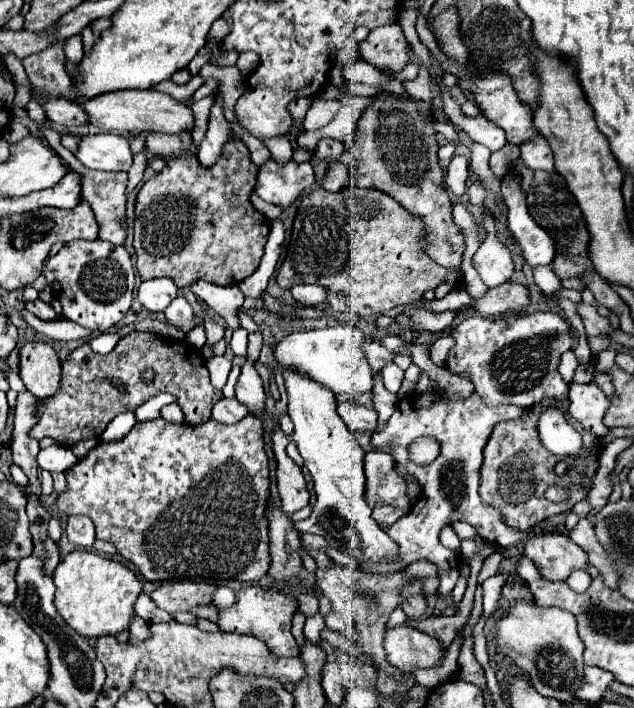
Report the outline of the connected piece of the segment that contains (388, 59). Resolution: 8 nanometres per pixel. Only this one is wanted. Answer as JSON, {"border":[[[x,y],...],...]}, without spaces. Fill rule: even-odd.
{"border":[[[399,23],[373,29],[359,45],[359,51],[367,63],[389,73],[399,73],[409,63],[411,55],[411,47]],[[385,63],[389,63],[389,67],[385,67]]]}

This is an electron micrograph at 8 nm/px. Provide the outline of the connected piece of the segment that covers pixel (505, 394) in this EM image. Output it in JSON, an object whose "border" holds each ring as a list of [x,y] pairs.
{"border":[[[507,313],[497,319],[473,315],[473,317],[465,319],[463,323],[459,323],[457,327],[453,327],[449,331],[449,335],[455,339],[455,345],[449,349],[449,355],[447,355],[449,369],[453,373],[467,371],[471,375],[477,395],[489,407],[497,407],[497,405],[505,403],[505,405],[519,405],[523,409],[529,409],[529,407],[541,403],[543,399],[567,401],[569,385],[561,379],[557,365],[559,365],[561,355],[567,349],[571,349],[573,341],[571,341],[571,327],[561,313],[529,313],[529,315]]]}

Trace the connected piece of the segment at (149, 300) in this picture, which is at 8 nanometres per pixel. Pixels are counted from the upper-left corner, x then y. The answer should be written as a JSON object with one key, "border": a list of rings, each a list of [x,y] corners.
{"border":[[[159,277],[159,279],[149,279],[149,281],[143,281],[139,285],[139,301],[145,309],[149,311],[165,311],[169,307],[169,303],[177,297],[179,293],[179,287],[169,281],[169,277]]]}

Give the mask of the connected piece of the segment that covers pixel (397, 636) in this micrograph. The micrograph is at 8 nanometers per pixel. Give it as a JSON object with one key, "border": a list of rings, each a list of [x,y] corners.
{"border":[[[407,623],[391,629],[387,627],[383,647],[389,663],[403,673],[417,667],[433,667],[443,657],[439,641],[415,627],[409,627]]]}

